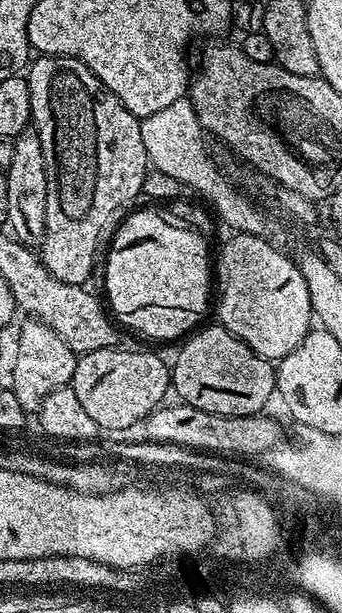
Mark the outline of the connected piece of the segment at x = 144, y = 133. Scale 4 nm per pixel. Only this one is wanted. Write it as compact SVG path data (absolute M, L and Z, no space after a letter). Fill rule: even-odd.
M189 99L172 103L172 107L164 107L164 111L156 115L141 118L140 136L144 139L149 168L164 171L164 175L173 175L175 179L180 179L180 183L187 183L214 210L217 220L231 228L231 232L263 238L270 247L282 252L288 249L290 235L285 225L272 217L267 218L242 192L236 191L229 179L218 170L217 163L210 158L206 150L207 138L196 115L196 107L192 107Z

